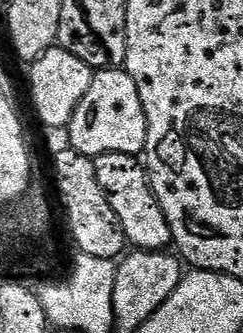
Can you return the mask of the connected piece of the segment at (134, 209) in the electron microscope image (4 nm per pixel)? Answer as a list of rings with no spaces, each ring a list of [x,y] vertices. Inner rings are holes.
[[[102,154],[95,159],[97,180],[101,180],[101,188],[105,188],[105,196],[109,196],[109,204],[113,204],[113,212],[117,212],[117,220],[121,220],[121,228],[125,228],[128,243],[137,250],[167,250],[172,245],[171,229],[165,220],[165,212],[151,191],[151,179],[144,163],[134,154]]]

